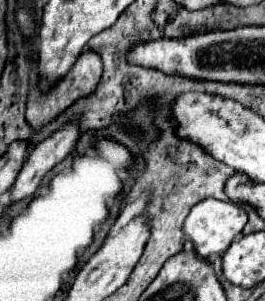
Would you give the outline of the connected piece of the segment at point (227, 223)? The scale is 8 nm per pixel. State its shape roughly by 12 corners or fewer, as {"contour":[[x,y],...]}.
{"contour":[[203,199],[183,233],[199,257],[225,253],[247,223],[245,209]]}

